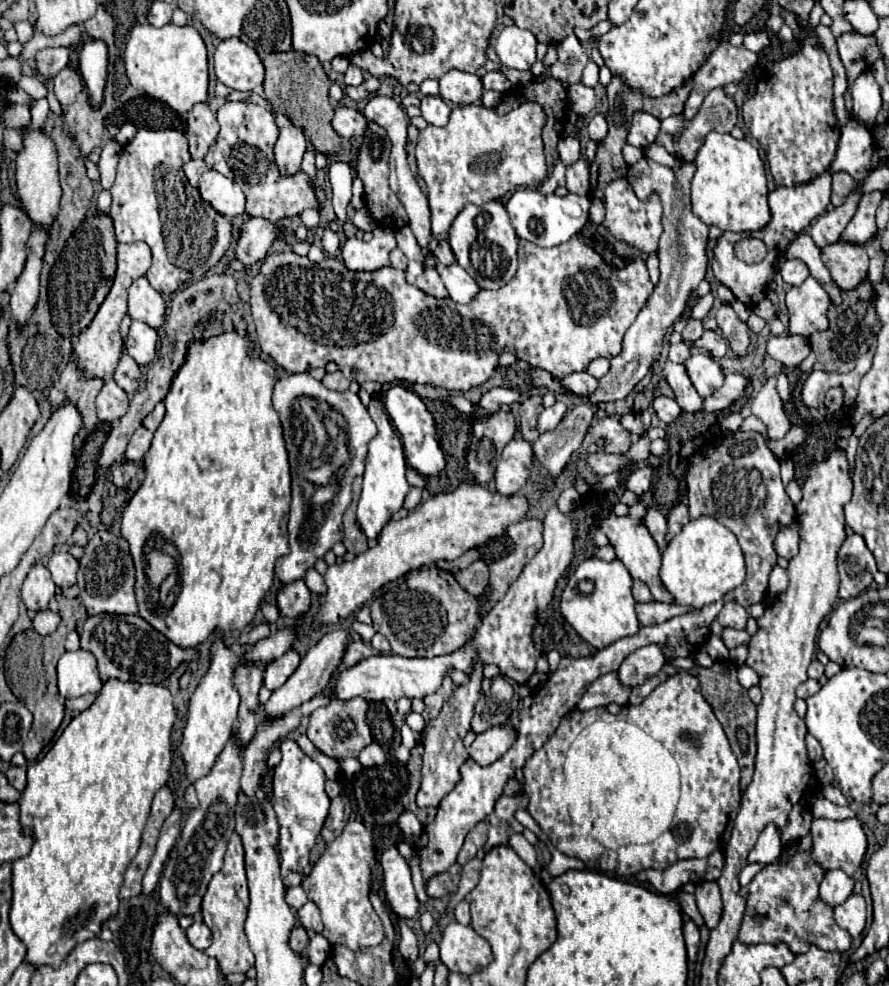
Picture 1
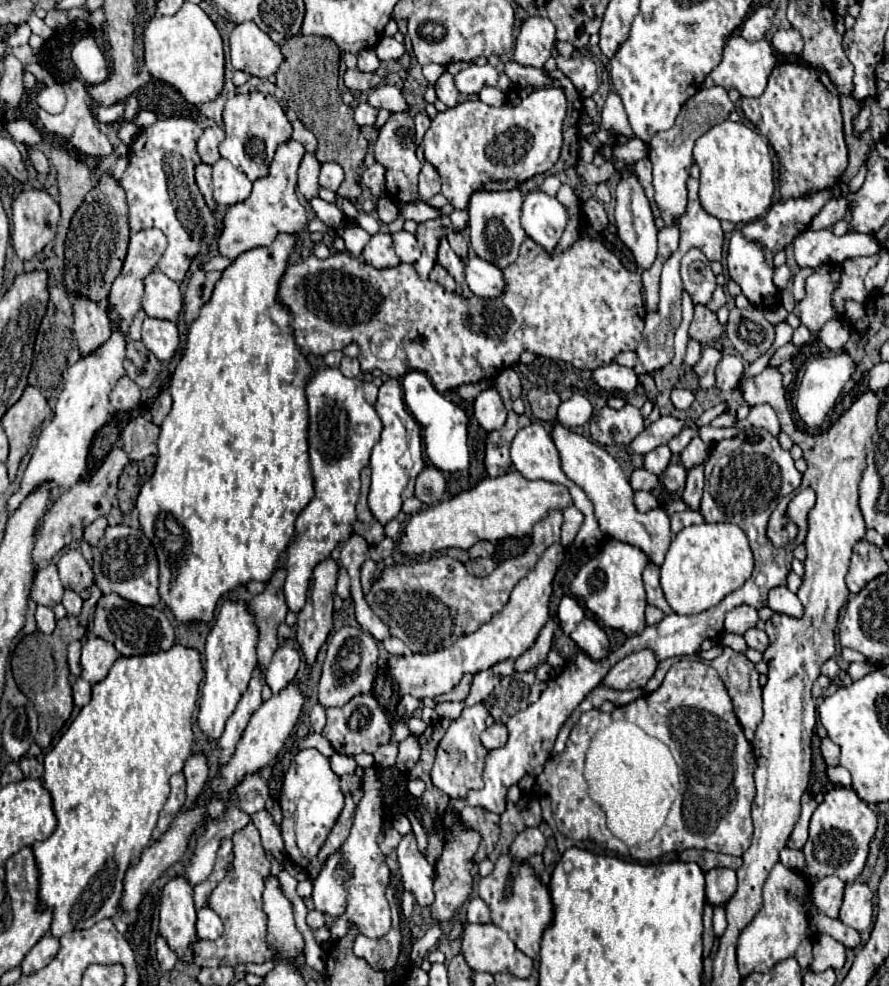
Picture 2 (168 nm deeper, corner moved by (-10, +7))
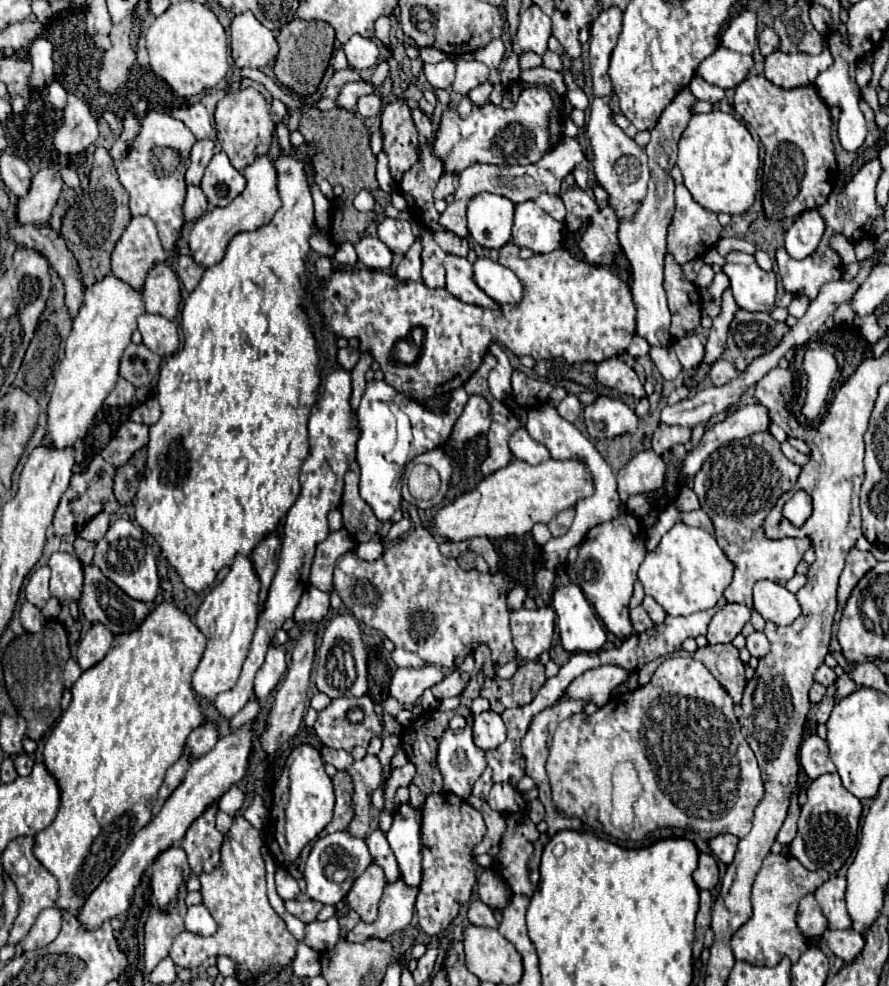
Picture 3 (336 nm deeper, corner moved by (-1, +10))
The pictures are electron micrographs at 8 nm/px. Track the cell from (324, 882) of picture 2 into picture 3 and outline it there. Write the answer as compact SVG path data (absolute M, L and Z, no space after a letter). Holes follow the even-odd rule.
M346 830L328 834L324 838L318 838L316 844L312 846L310 854L308 854L308 860L306 860L303 872L303 879L308 884L306 894L312 900L318 900L322 904L336 904L336 902L340 902L350 892L354 880L370 866L370 860L372 860L372 856L368 852L368 846L366 846L364 838L356 838L356 836L348 834ZM338 870L344 870L344 880L342 882L340 882L340 878L336 882L336 872Z

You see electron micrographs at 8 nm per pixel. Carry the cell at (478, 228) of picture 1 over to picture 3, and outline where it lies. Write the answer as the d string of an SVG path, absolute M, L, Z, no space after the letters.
M478 194L468 206L468 230L484 248L502 248L510 240L514 204L498 194Z

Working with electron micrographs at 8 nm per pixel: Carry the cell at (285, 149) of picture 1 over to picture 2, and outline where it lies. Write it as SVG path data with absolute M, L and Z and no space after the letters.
M289 139L283 145L277 147L277 153L273 157L273 165L269 167L269 177L253 183L253 193L249 199L229 207L225 221L223 221L223 233L219 237L219 253L237 259L245 251L267 247L275 241L279 233L297 235L305 223L307 223L307 211L297 199L297 171L301 165L301 159L305 155L303 143Z

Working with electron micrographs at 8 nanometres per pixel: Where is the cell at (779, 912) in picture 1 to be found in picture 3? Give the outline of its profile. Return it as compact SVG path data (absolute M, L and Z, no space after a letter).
M826 930L824 940L828 942L830 950L846 964L852 964L864 948L864 936L856 934L854 930Z

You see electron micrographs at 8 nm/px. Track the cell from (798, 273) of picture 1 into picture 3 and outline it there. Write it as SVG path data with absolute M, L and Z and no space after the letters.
M818 210L802 212L798 220L786 230L784 240L788 254L796 260L810 256L818 248L824 230L826 230L826 222Z

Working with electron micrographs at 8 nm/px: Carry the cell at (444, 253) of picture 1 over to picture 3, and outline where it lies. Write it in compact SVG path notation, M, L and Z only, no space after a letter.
M434 232L434 238L436 242L440 244L440 248L448 254L456 254L456 256L466 256L470 246L468 246L468 240L452 234L452 232Z

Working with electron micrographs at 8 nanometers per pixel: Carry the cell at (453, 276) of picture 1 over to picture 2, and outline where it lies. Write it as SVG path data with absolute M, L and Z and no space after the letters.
M469 257L465 261L465 283L469 291L477 297L493 299L501 295L503 289L503 273L495 265L481 261L479 257Z

